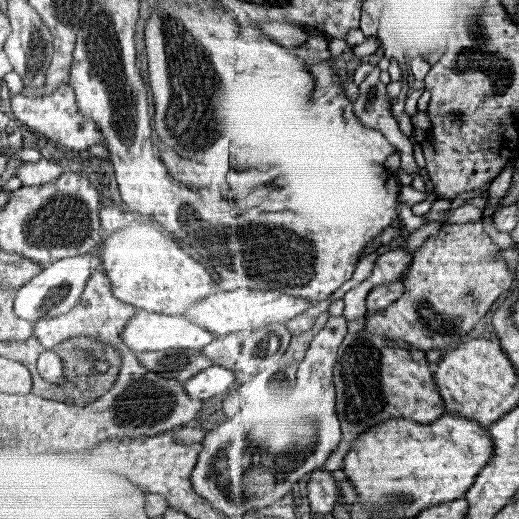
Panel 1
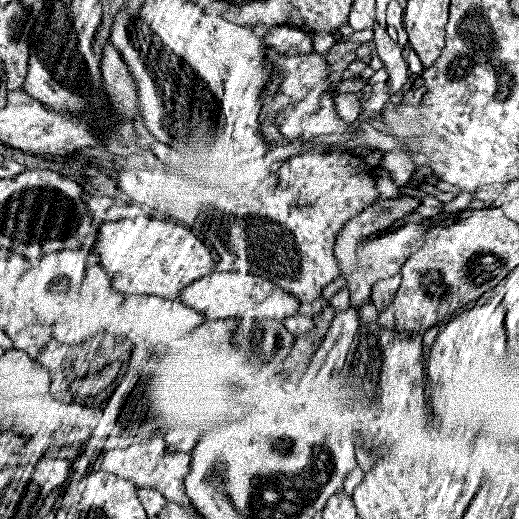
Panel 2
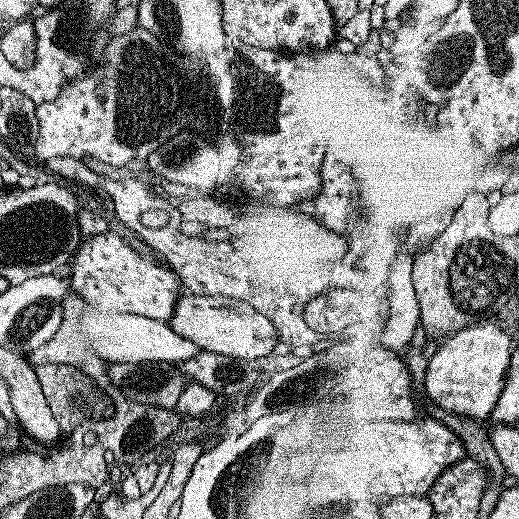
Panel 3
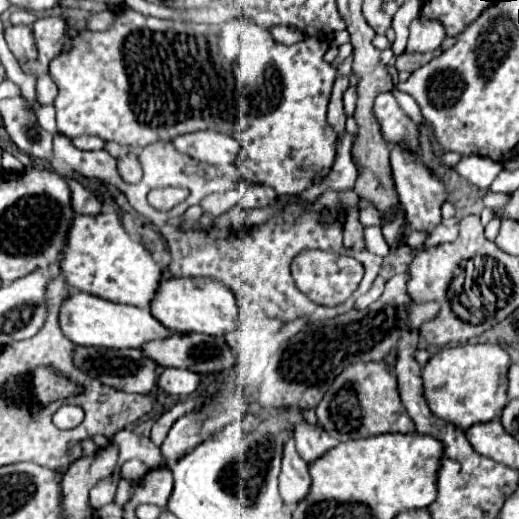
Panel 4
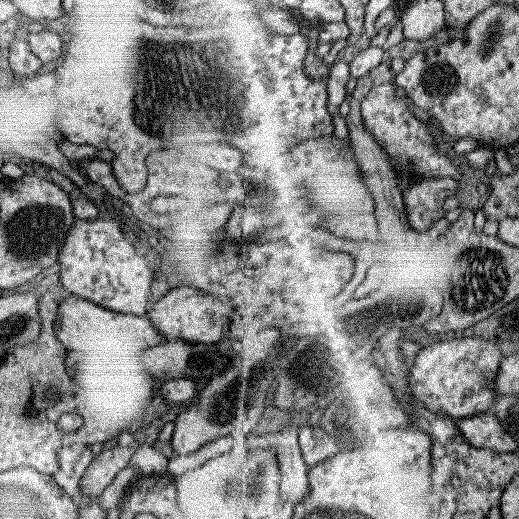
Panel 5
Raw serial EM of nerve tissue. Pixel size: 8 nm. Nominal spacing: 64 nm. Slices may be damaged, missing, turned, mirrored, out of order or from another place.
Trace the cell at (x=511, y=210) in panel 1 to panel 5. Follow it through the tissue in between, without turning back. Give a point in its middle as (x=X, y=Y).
(x=518, y=233)

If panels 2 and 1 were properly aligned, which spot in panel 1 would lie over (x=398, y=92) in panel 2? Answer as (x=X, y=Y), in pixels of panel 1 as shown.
(x=406, y=99)

